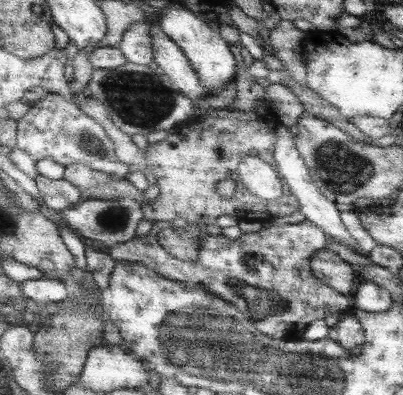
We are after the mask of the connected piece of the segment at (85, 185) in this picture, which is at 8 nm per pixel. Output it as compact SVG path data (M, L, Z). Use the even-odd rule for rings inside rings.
M75 163L66 167L65 180L73 183L82 193L84 200L134 198L143 205L148 204L134 184L126 179L118 179L112 175L102 173L84 164Z

